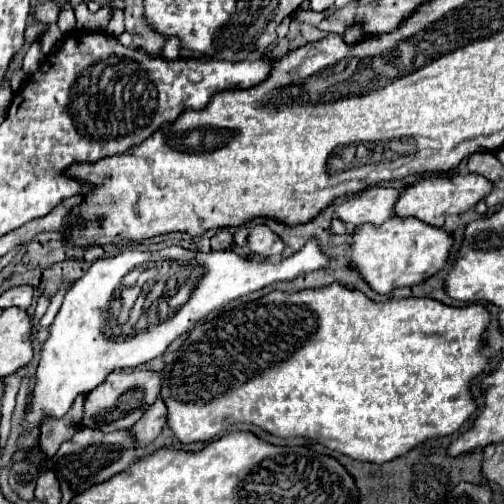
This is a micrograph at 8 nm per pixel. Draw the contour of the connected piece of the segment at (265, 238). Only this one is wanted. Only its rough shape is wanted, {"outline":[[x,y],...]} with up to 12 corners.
{"outline":[[258,224],[248,234],[250,256],[280,256],[282,240]]}

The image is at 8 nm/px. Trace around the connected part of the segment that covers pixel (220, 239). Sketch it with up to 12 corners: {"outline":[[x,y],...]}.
{"outline":[[217,231],[210,239],[212,250],[234,246],[233,235]]}

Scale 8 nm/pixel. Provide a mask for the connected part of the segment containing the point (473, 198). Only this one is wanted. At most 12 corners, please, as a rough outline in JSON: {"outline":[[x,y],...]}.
{"outline":[[478,174],[430,176],[394,206],[400,218],[444,226],[490,192]]}

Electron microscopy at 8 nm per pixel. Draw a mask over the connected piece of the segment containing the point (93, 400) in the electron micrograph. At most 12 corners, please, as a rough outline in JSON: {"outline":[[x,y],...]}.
{"outline":[[110,374],[86,394],[82,426],[116,432],[142,418],[162,378]]}

